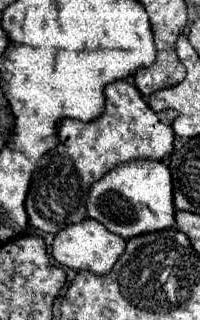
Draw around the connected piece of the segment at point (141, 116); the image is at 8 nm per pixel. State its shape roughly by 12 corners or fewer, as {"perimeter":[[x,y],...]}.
{"perimeter":[[127,80],[97,120],[63,120],[25,208],[57,234],[85,220],[89,188],[139,158],[165,160],[177,112]]}

